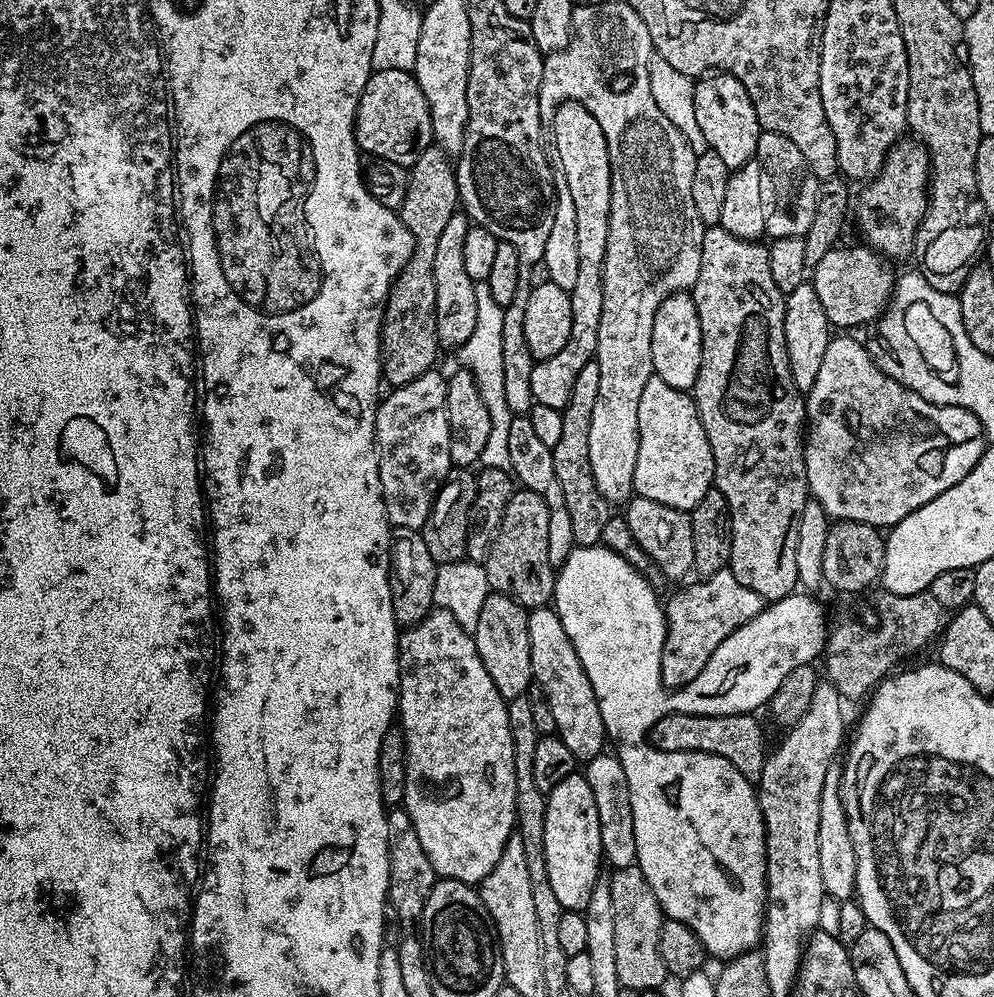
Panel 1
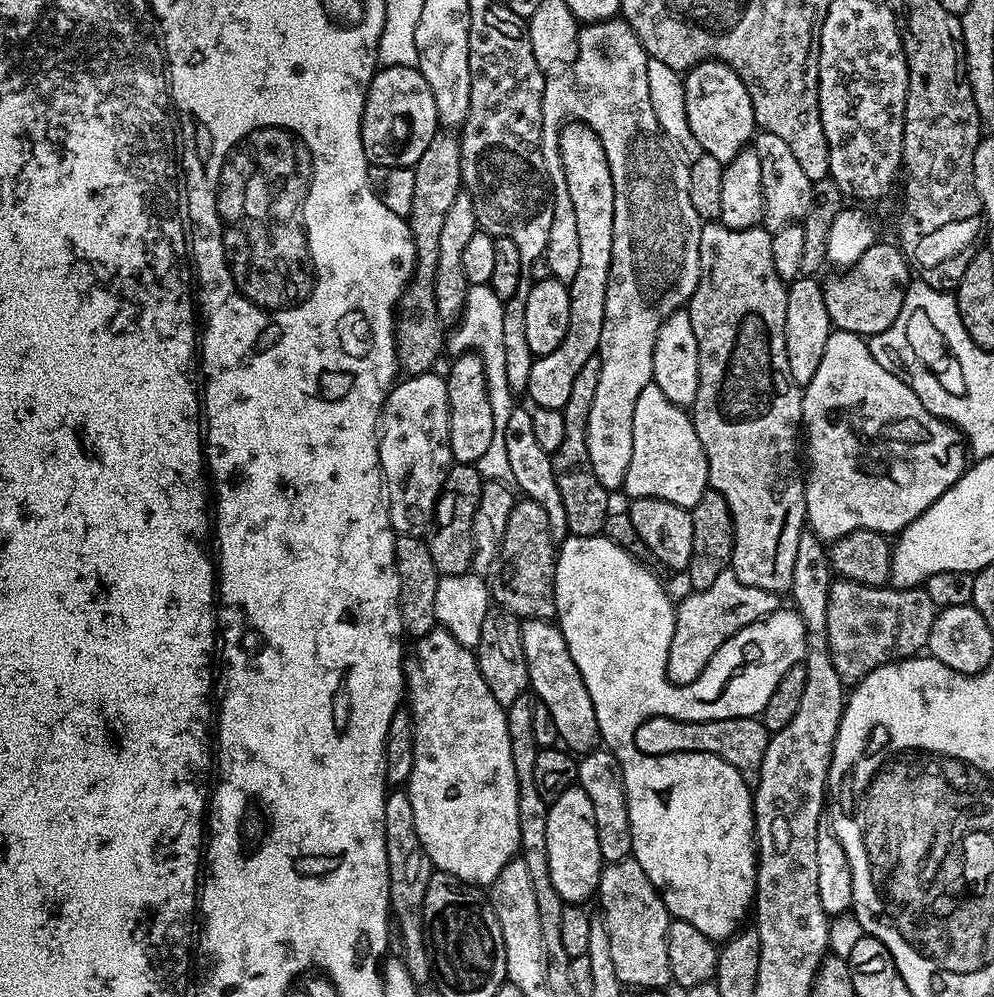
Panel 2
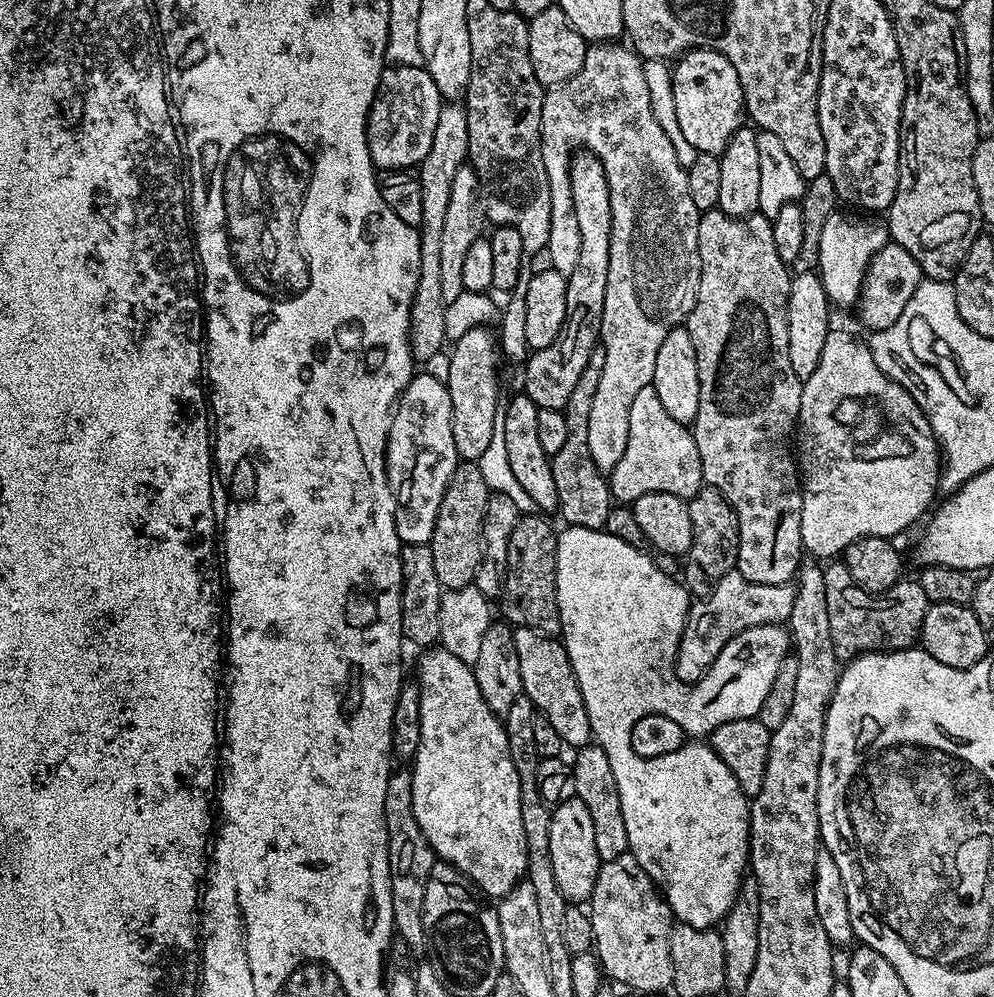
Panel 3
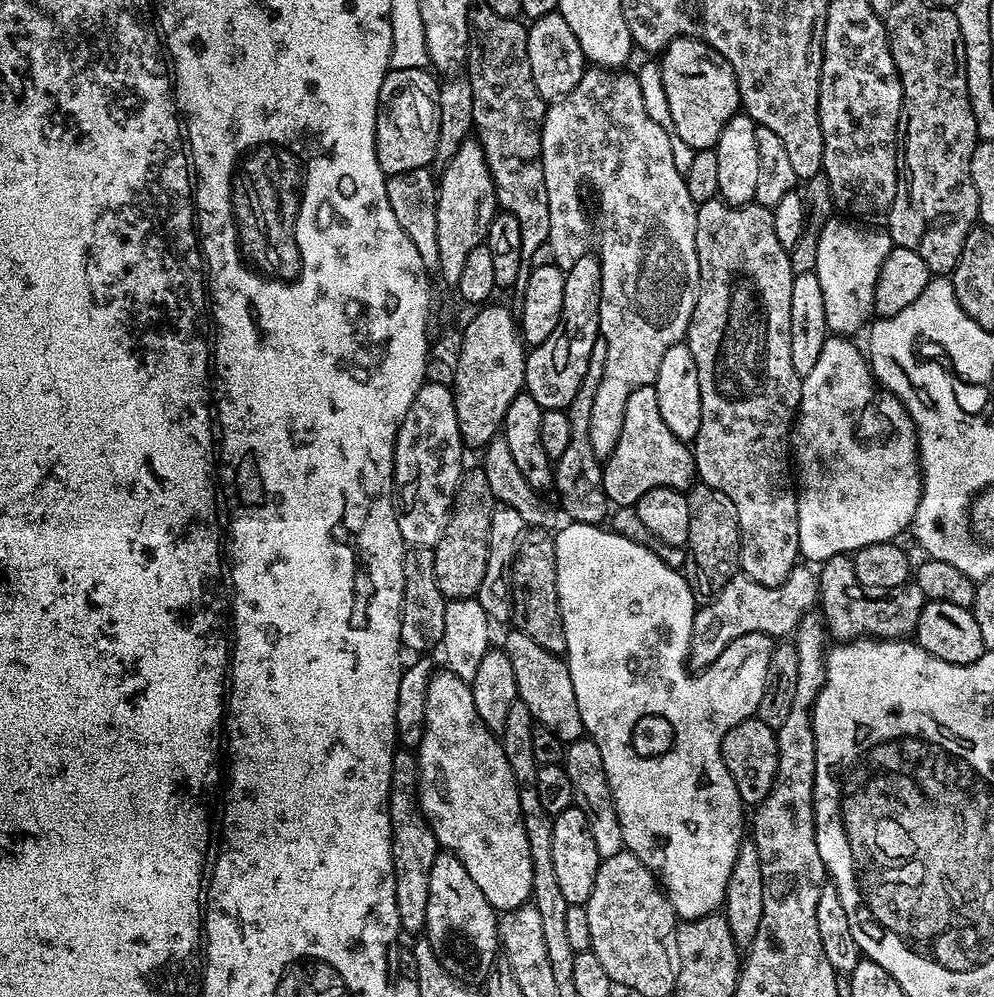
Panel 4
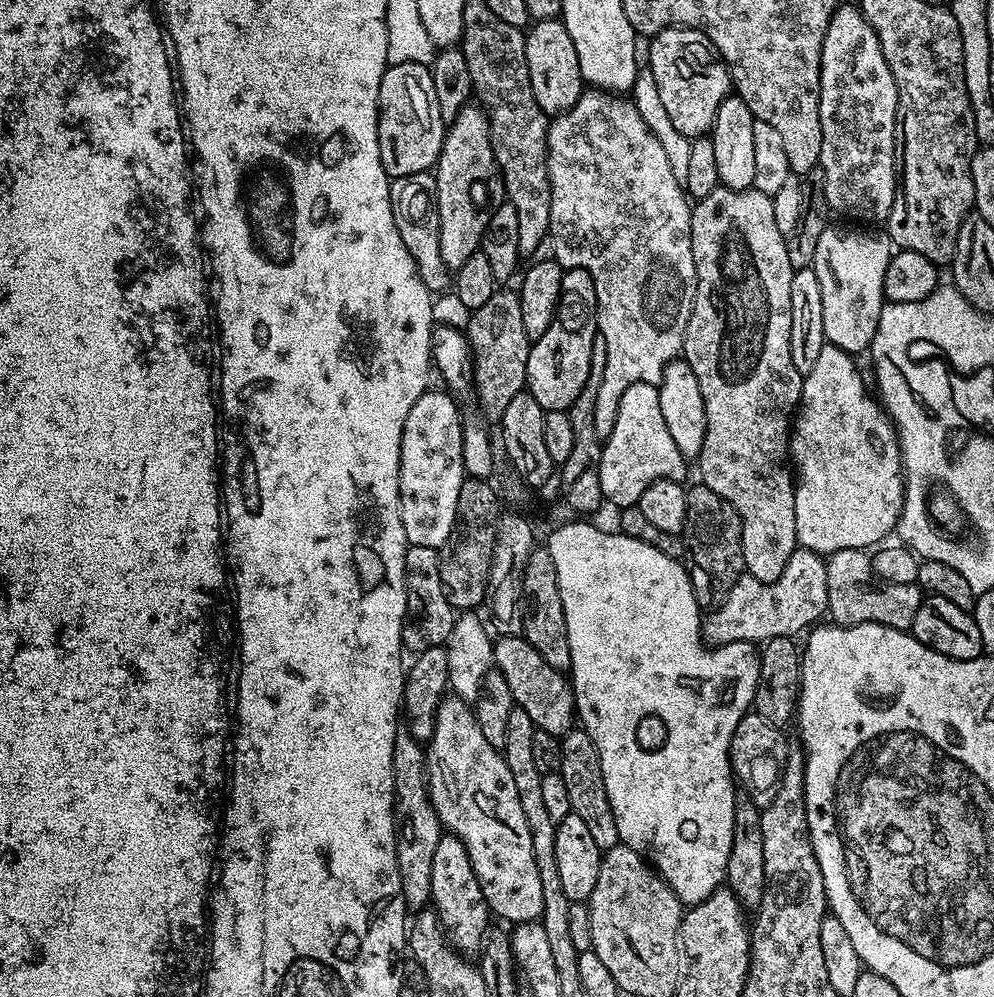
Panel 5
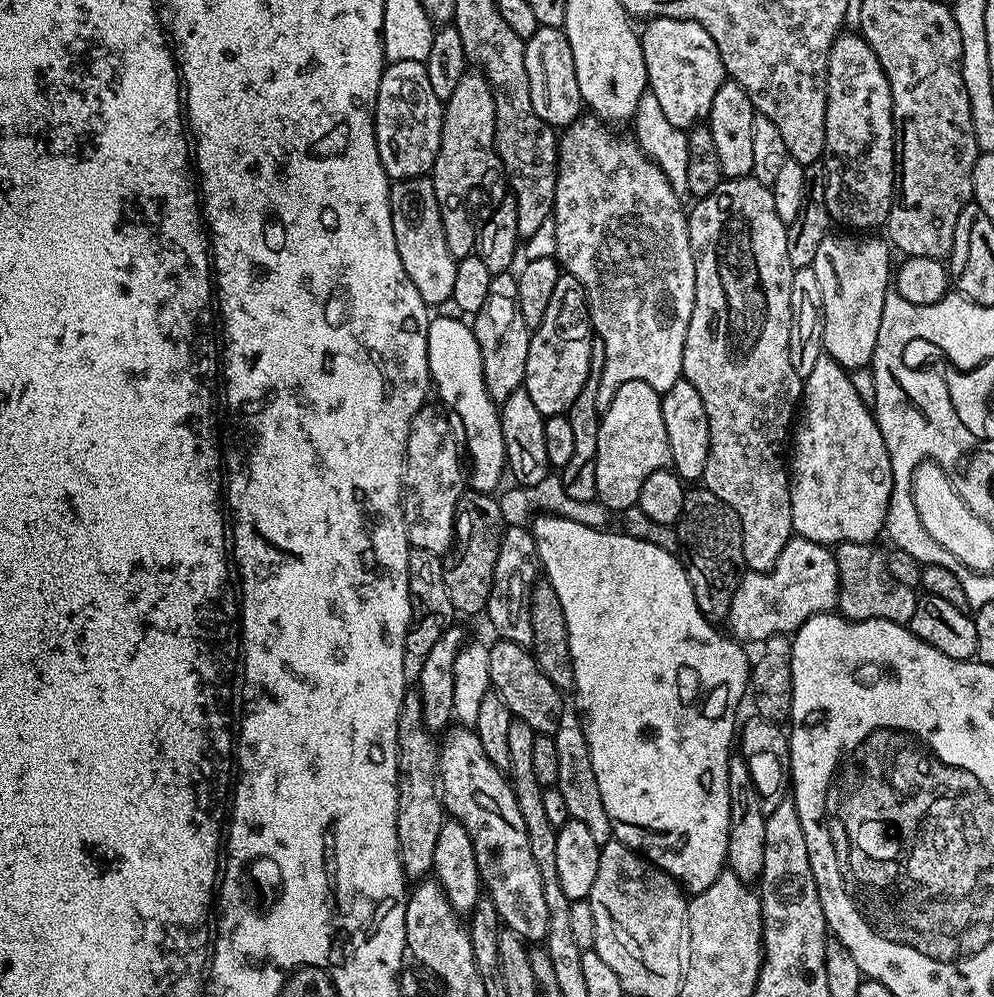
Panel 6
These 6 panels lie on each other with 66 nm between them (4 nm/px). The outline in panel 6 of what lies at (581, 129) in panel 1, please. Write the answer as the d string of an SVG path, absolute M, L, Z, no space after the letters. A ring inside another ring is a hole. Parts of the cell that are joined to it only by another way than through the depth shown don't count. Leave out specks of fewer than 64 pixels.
M562 274L554 286L550 306L546 306L546 318L542 318L528 342L523 388L544 417L565 415L574 398L578 398L582 386L586 386L593 335L592 322L588 319L588 296L584 293L582 282Z

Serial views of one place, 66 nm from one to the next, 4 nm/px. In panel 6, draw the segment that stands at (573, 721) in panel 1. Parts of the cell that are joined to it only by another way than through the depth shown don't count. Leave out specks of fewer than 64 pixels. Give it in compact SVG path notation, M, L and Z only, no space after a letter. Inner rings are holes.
M497 639L495 643L488 650L490 682L494 691L500 695L502 702L506 702L515 719L526 722L526 726L530 726L538 734L555 733L565 719L565 697L560 689L550 682L550 678L546 678L546 674L542 674L542 670L538 670L538 662L525 645L501 639Z

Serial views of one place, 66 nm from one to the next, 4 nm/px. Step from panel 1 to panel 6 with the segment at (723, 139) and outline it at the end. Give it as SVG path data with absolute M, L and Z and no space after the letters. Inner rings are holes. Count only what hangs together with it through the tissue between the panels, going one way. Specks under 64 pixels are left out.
M657 16L649 19L640 32L640 45L646 62L648 88L658 98L666 119L685 130L707 121L714 94L726 79L718 46L698 22Z

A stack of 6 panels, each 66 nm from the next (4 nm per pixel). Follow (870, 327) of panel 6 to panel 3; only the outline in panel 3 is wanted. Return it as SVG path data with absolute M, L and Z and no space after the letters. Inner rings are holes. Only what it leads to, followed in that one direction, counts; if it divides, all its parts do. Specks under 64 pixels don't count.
M837 210L822 226L822 242L818 242L818 275L828 295L829 305L848 308L860 299L864 275L878 250L890 242L887 223L857 214L852 210ZM856 215L856 216L855 216ZM865 216L865 217L864 217ZM872 219L872 220L867 220Z

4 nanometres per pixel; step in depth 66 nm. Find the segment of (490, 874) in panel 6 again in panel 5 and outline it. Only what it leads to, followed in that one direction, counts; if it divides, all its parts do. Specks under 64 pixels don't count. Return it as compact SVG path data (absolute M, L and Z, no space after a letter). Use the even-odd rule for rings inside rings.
M455 694L445 695L440 701L436 711L436 721L434 722L434 734L426 744L426 755L428 758L428 797L432 799L432 805L437 812L440 823L451 835L457 836L466 846L466 854L470 858L470 866L474 866L474 874L478 878L478 886L482 886L482 894L486 898L489 909L501 916L501 921L509 920L509 925L525 924L531 920L539 920L542 914L542 878L538 878L538 862L534 862L534 846L530 842L530 826L526 826L526 814L522 814L522 802L518 802L518 786L514 786L514 777L510 775L510 766L506 766L504 754L501 749L490 746L486 742L486 737L482 735L482 730L478 727L478 718L473 705L466 700L460 700Z

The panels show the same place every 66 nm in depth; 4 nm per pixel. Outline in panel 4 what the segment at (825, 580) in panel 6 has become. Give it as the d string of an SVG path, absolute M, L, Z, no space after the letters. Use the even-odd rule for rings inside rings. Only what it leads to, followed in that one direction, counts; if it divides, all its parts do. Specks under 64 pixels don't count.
M803 566L792 569L791 574L779 586L762 586L749 576L737 574L707 604L697 607L690 630L690 650L687 667L711 669L722 650L746 634L766 634L773 638L788 638L795 633L798 622L817 607L820 586L818 576Z

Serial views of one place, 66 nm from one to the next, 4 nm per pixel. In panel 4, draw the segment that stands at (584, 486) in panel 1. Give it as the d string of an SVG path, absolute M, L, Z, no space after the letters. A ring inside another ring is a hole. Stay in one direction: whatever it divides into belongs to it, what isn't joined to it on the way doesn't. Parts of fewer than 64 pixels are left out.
M600 335L594 342L594 350L590 350L590 366L586 366L586 378L582 378L578 394L574 394L566 409L570 418L570 443L566 445L562 458L554 461L554 493L556 492L558 508L569 521L577 524L603 525L610 512L610 501L604 489L602 460L594 454L594 446L590 442L590 413L605 370L606 338Z

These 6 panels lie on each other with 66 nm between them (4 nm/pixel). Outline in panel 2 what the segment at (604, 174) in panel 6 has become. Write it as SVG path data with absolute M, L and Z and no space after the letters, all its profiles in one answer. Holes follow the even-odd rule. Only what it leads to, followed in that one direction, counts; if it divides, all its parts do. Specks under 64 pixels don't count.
M613 18L611 20L599 20L596 24L584 24L580 29L580 37L574 45L576 52L576 61L572 64L572 73L569 76L552 76L545 79L543 98L542 98L542 122L543 130L540 131L540 149L542 150L543 162L546 165L546 174L548 181L552 184L552 201L554 202L554 222L550 226L550 242L548 248L544 251L543 257L549 262L549 270L555 279L571 282L578 274L578 226L574 223L574 206L570 206L570 190L566 187L566 174L562 170L562 158L560 150L561 130L568 123L588 124L598 134L602 146L606 150L606 158L610 162L610 170L614 178L614 250L612 251L612 261L610 262L610 278L608 279L608 289L606 290L606 314L602 322L602 338L598 355L600 358L600 381L598 382L598 391L594 393L594 406L590 406L590 418L588 419L588 449L590 450L590 466L594 466L594 474L598 482L609 490L619 489L626 478L626 470L630 466L630 454L634 454L634 406L638 402L638 394L646 385L652 383L652 359L654 358L654 342L660 329L660 323L669 319L676 307L687 305L692 299L694 290L700 281L700 230L701 218L698 210L690 206L690 174L688 173L688 164L685 157L681 155L672 139L669 138L658 118L652 109L650 102L650 86L646 86L646 70L648 69L649 55L648 51L640 45L638 34L622 18Z

